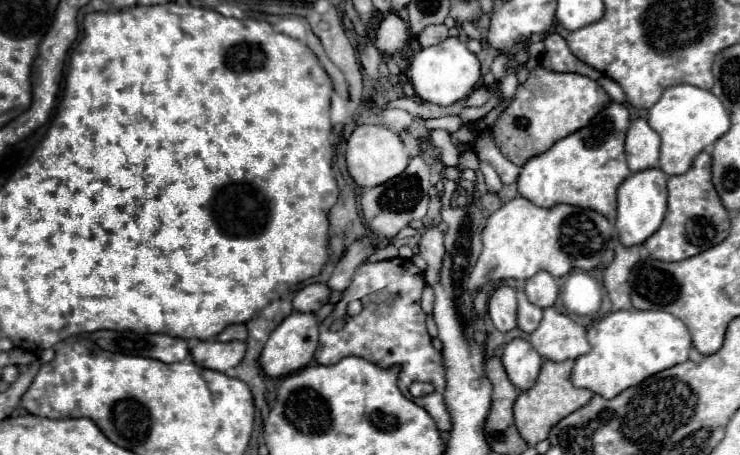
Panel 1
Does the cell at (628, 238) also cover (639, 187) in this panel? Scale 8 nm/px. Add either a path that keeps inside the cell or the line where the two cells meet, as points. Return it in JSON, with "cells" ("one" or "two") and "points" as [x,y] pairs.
{"cells":"one","points":[[624,234],[627,218]]}

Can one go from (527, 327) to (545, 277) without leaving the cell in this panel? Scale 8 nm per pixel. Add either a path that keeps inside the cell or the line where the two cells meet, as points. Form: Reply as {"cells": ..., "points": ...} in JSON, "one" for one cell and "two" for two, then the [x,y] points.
{"cells":"two","points":[[522,285],[524,287],[524,291],[527,295],[527,298],[531,301],[531,304],[535,304],[535,306],[539,306],[539,308],[543,309]]}

